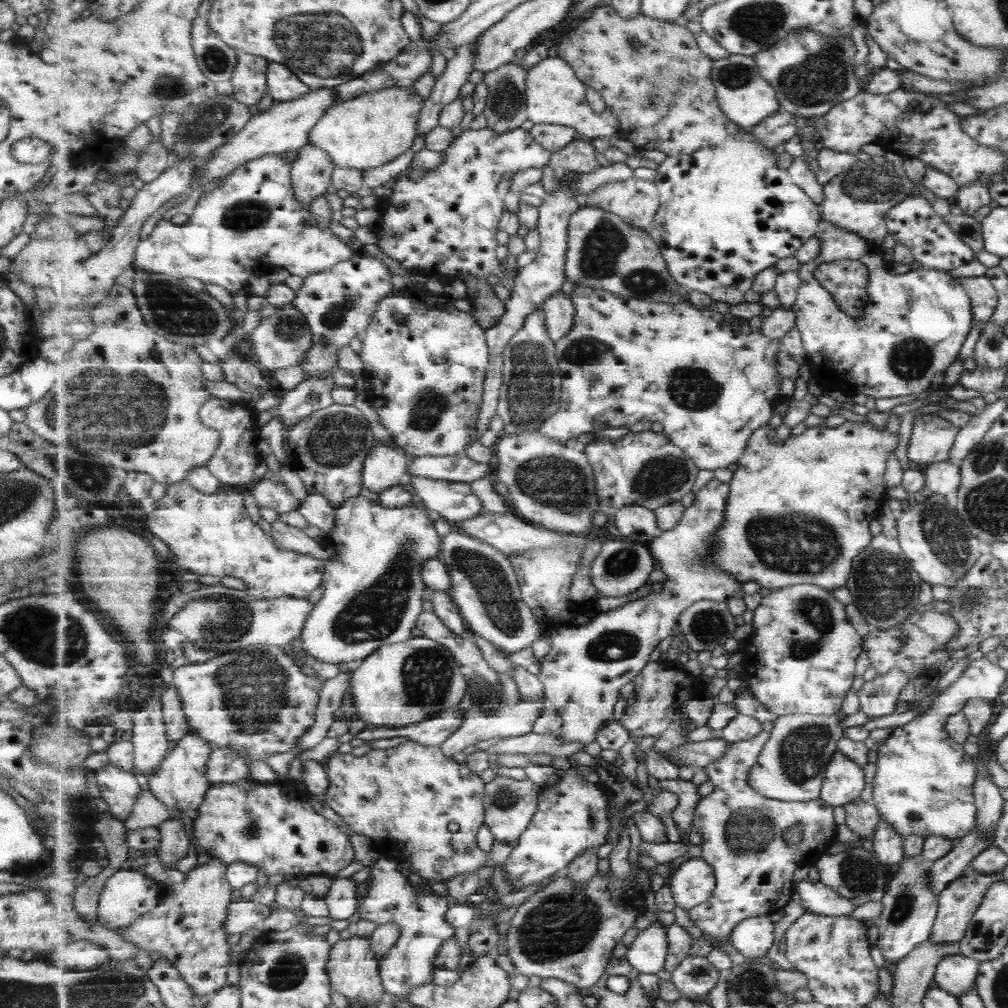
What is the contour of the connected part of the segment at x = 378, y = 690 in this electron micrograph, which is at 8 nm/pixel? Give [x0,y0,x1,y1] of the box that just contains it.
[351,637,470,728]

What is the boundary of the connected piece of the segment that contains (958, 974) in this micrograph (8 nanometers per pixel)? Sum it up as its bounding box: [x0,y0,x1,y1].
[933,954,979,996]

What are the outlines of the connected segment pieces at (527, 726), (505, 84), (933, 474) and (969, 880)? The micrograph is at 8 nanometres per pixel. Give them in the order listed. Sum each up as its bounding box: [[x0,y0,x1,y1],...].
[[440,698,546,757],[483,59,529,134],[923,461,959,496],[928,872,1000,945]]

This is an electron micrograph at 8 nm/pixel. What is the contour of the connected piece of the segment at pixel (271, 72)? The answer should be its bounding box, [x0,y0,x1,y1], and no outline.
[267,62,310,101]

